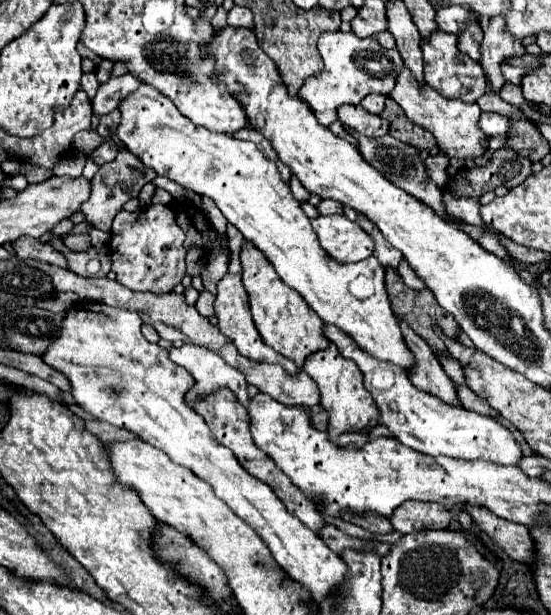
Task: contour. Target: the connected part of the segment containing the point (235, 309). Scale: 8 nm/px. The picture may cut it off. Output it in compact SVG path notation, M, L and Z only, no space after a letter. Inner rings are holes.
M226 273L220 281L218 281L218 293L216 293L216 301L214 301L214 311L216 311L216 317L218 317L218 329L222 335L228 337L228 341L232 341L236 345L236 349L252 359L252 361L264 361L264 363L278 363L278 365L284 365L286 371L294 373L298 367L294 367L294 363L290 363L288 359L282 359L282 355L278 355L276 351L270 351L270 347L266 347L254 327L254 321L252 321L252 315L250 315L250 309L248 309L248 293L242 285L242 277L240 275L230 275Z

